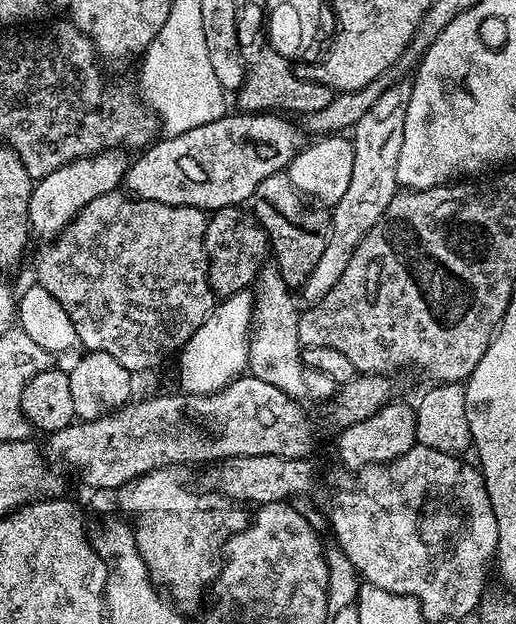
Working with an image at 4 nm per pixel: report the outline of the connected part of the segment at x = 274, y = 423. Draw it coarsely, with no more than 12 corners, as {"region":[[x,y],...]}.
{"region":[[242,374],[48,433],[86,489],[236,456],[306,459],[313,428]]}

